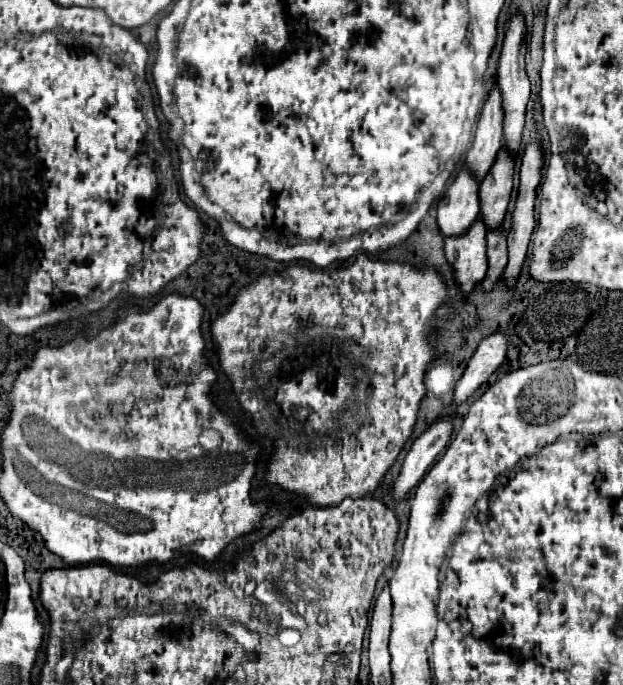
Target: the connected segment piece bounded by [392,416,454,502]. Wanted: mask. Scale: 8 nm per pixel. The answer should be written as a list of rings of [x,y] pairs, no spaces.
[[[444,416],[414,440],[410,452],[404,458],[402,472],[392,486],[394,502],[402,502],[406,494],[424,478],[428,468],[434,464],[436,456],[446,448],[452,428],[454,428],[452,418]]]

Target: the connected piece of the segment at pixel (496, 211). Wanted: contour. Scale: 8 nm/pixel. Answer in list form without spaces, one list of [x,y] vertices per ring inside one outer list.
[[[500,152],[496,164],[492,166],[492,172],[488,172],[484,184],[480,184],[480,220],[488,230],[496,230],[504,222],[512,190],[512,168],[512,160]]]

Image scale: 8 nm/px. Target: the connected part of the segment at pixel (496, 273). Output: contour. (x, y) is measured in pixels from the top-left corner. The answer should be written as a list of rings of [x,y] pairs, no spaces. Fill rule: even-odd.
[[[502,230],[486,234],[486,256],[488,256],[488,272],[484,276],[482,288],[484,288],[484,292],[490,292],[496,286],[496,282],[500,280],[500,276],[506,268],[506,260],[508,260],[506,234]]]

